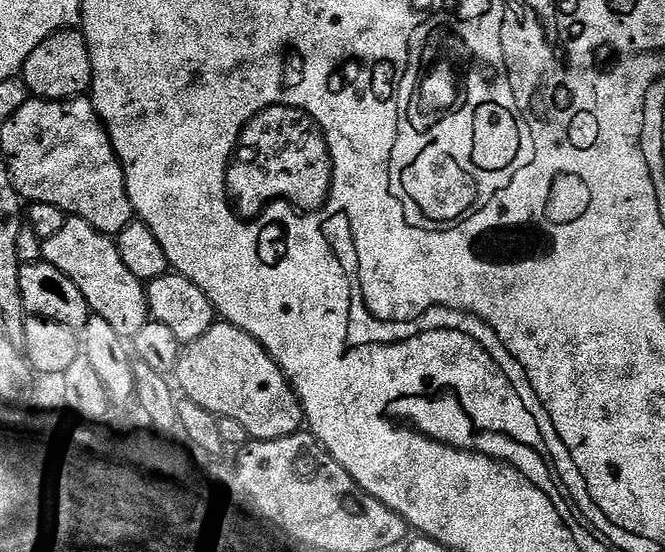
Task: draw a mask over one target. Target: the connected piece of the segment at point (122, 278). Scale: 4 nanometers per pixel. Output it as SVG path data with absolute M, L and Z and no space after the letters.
M68 216L62 230L58 230L54 238L43 241L43 245L43 263L54 266L54 270L62 270L62 274L82 290L82 298L86 298L91 315L106 318L114 334L135 338L138 330L148 324L150 313L145 281L134 278L134 274L126 270L113 237L94 230L94 226L82 218Z

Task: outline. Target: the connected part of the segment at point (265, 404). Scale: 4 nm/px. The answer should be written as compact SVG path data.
M227 322L213 323L202 338L181 351L174 380L187 399L217 418L240 422L253 440L293 436L305 423L300 399L271 354L250 334Z

